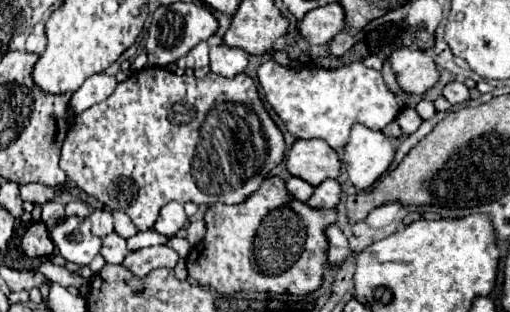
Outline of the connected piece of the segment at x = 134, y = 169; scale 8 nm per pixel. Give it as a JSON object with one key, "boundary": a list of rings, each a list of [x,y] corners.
{"boundary":[[[147,66],[125,82],[119,82],[109,98],[73,120],[59,166],[77,188],[105,204],[105,208],[127,214],[139,232],[147,232],[155,226],[159,210],[171,200],[195,204],[245,202],[283,160],[283,154],[285,142],[281,130],[269,118],[255,82],[247,74],[225,78],[211,72],[203,80],[197,80],[185,74],[177,76],[167,68]]]}

